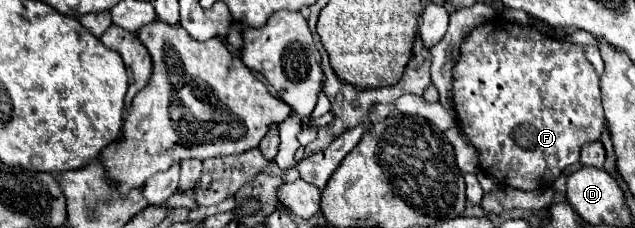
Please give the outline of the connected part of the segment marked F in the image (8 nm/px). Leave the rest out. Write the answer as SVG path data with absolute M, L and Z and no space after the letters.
M503 18L485 22L477 26L461 44L461 56L453 68L453 102L455 102L455 114L457 122L463 130L463 134L469 138L469 142L477 148L479 154L479 166L483 172L493 176L501 186L511 186L517 190L535 190L535 188L547 188L551 186L561 172L575 164L581 156L581 146L585 142L593 142L601 138L601 132L605 128L605 118L603 118L603 108L601 108L601 88L599 88L599 76L595 68L585 60L583 56L583 46L581 44L567 44L567 42L557 42L545 34L541 34L535 26L519 26L513 22L507 22Z

